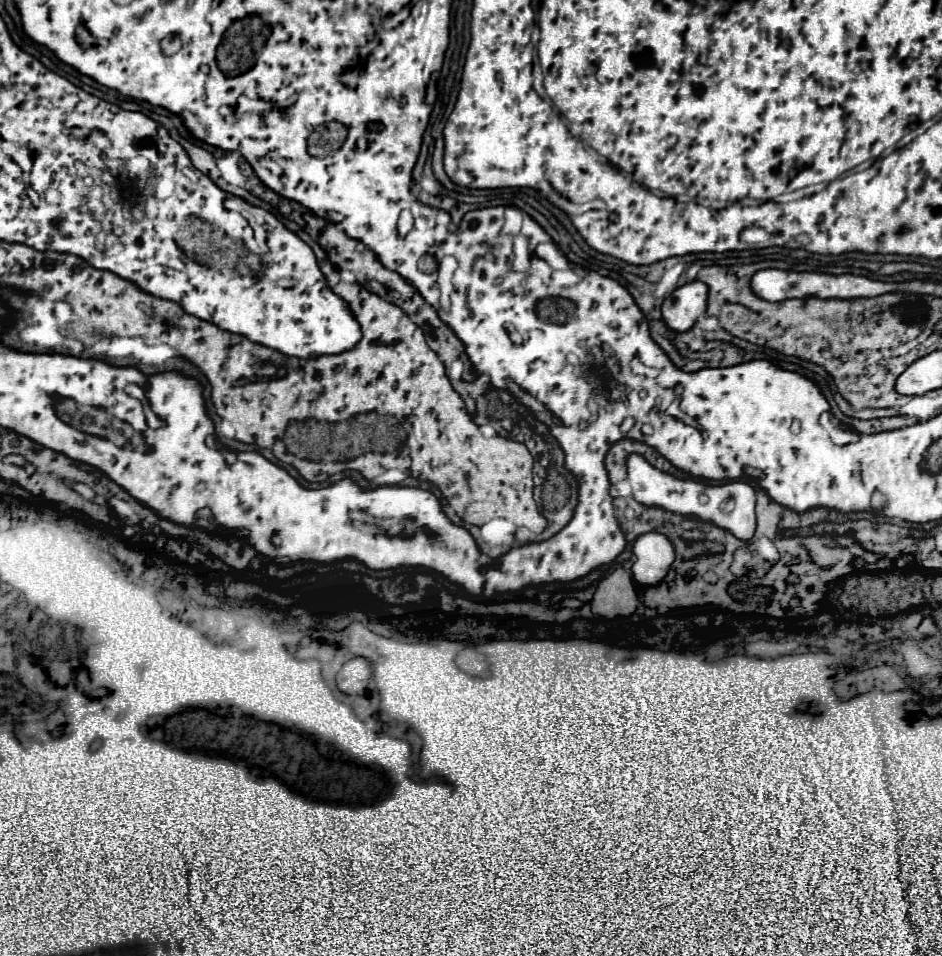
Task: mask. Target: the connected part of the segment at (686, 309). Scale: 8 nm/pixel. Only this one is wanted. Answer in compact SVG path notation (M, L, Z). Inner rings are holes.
M691 281L691 283L685 283L683 287L677 287L664 300L661 313L665 316L669 329L681 333L691 329L697 317L703 315L705 309L707 309L707 285L701 281L695 281L695 283Z

